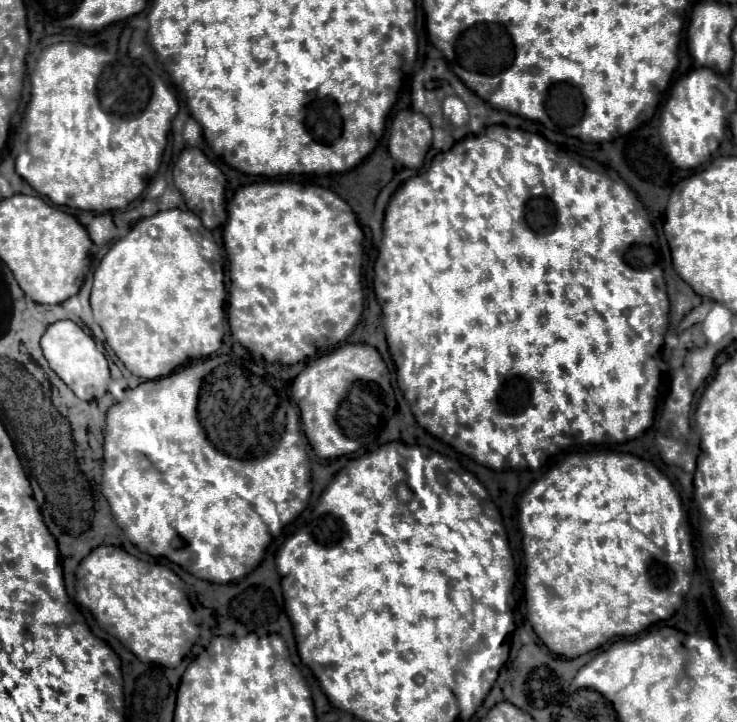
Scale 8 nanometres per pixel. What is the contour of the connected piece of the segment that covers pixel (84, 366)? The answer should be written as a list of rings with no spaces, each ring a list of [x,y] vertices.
[[[59,320],[49,324],[45,334],[41,336],[41,350],[45,360],[49,362],[49,368],[73,390],[73,394],[79,400],[91,402],[91,400],[101,400],[105,396],[111,380],[109,364],[103,352],[97,350],[95,340],[89,334],[85,334],[75,322]]]

